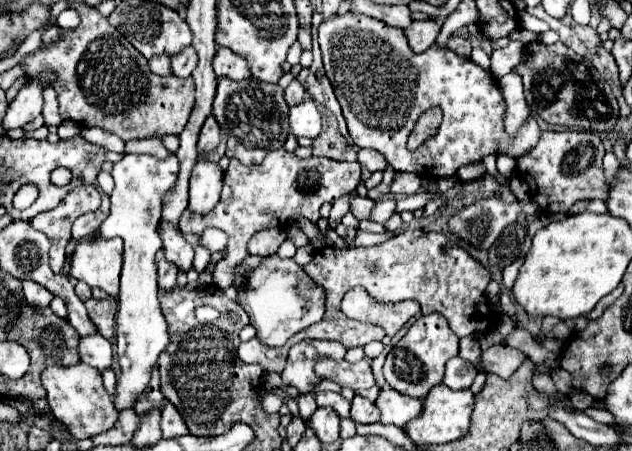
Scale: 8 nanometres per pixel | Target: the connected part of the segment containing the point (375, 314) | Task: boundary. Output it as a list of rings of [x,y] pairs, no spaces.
[[[353,288],[345,294],[341,310],[347,314],[347,318],[365,322],[365,324],[375,324],[385,330],[389,338],[395,336],[395,332],[413,316],[419,314],[419,304],[413,300],[405,302],[377,302],[373,296],[369,296],[363,288]]]

